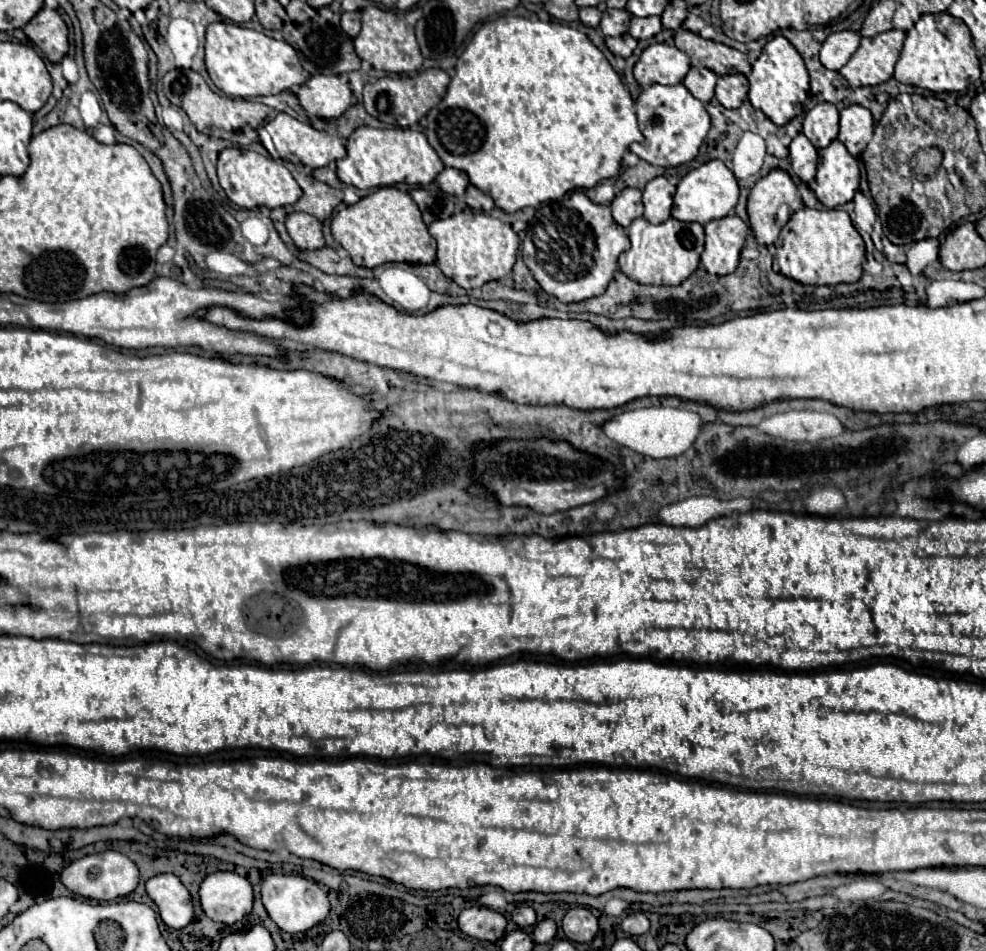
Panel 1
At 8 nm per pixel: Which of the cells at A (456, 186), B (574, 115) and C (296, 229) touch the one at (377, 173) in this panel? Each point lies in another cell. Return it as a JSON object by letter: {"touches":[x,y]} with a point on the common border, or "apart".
{"A":{"touches":[438,174]},"B":{"touches":[433,148]},"C":"apart"}

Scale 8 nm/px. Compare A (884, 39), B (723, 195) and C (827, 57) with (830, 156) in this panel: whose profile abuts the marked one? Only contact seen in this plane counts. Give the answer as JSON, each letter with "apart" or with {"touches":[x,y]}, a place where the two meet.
{"A":"apart","B":"apart","C":"apart"}

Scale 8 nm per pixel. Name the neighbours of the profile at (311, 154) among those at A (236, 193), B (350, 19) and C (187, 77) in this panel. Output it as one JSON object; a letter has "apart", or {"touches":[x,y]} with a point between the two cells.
{"A":{"touches":[276,160]},"B":"apart","C":{"touches":[262,124]}}

